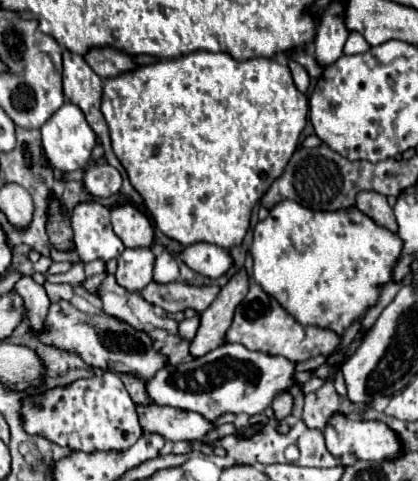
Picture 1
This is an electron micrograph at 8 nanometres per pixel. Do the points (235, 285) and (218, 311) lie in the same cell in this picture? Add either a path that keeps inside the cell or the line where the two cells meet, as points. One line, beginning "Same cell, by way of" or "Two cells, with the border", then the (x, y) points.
Same cell, by way of (226, 296)

